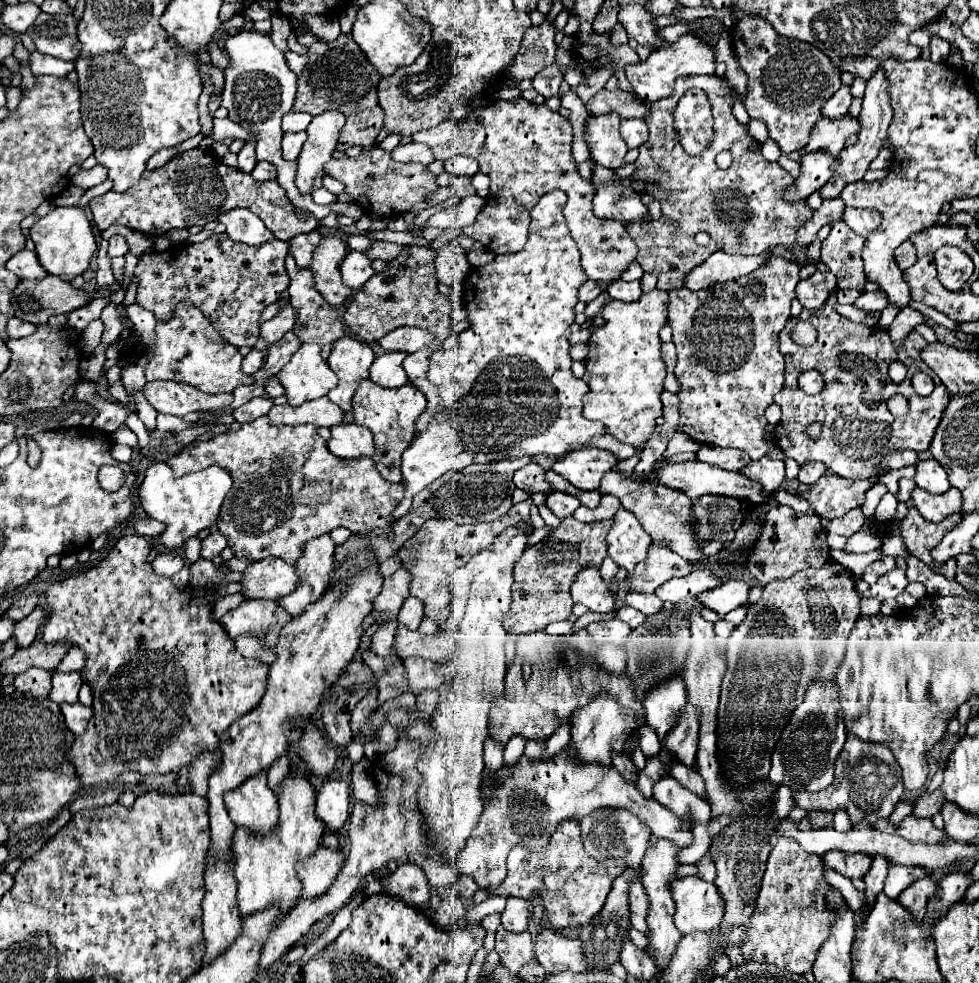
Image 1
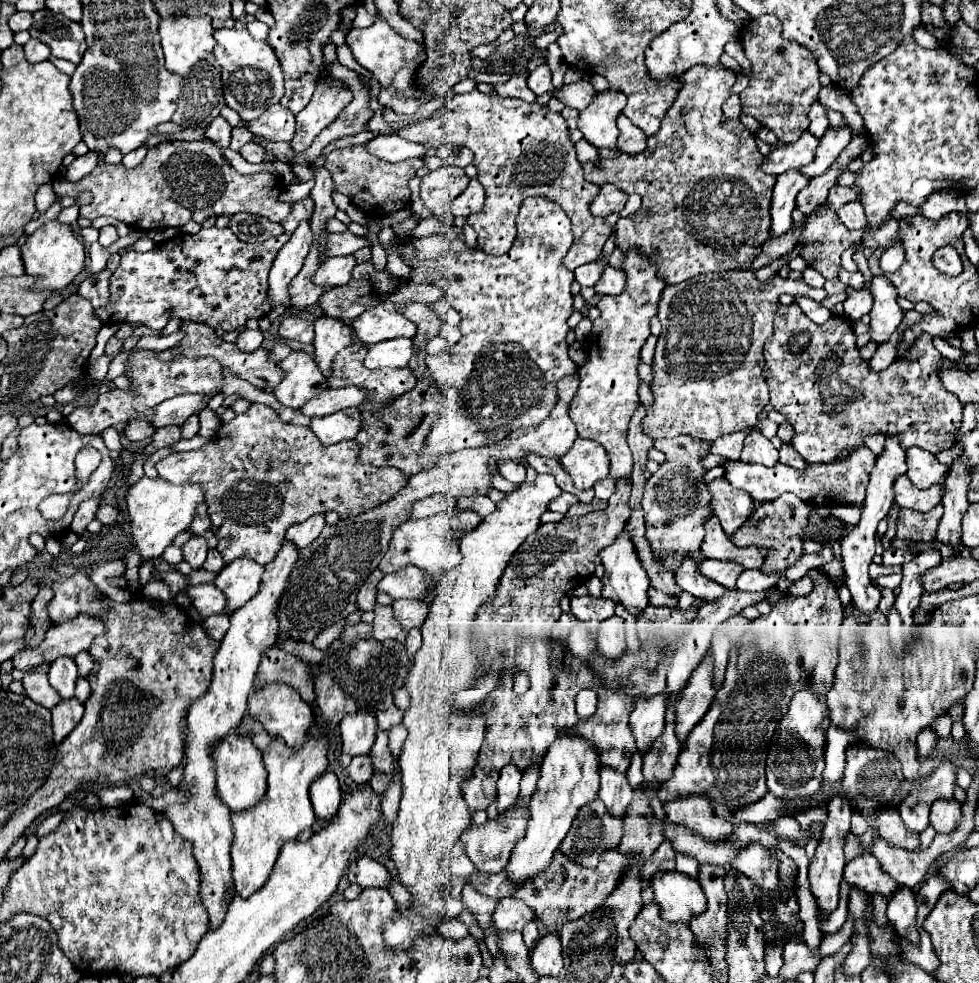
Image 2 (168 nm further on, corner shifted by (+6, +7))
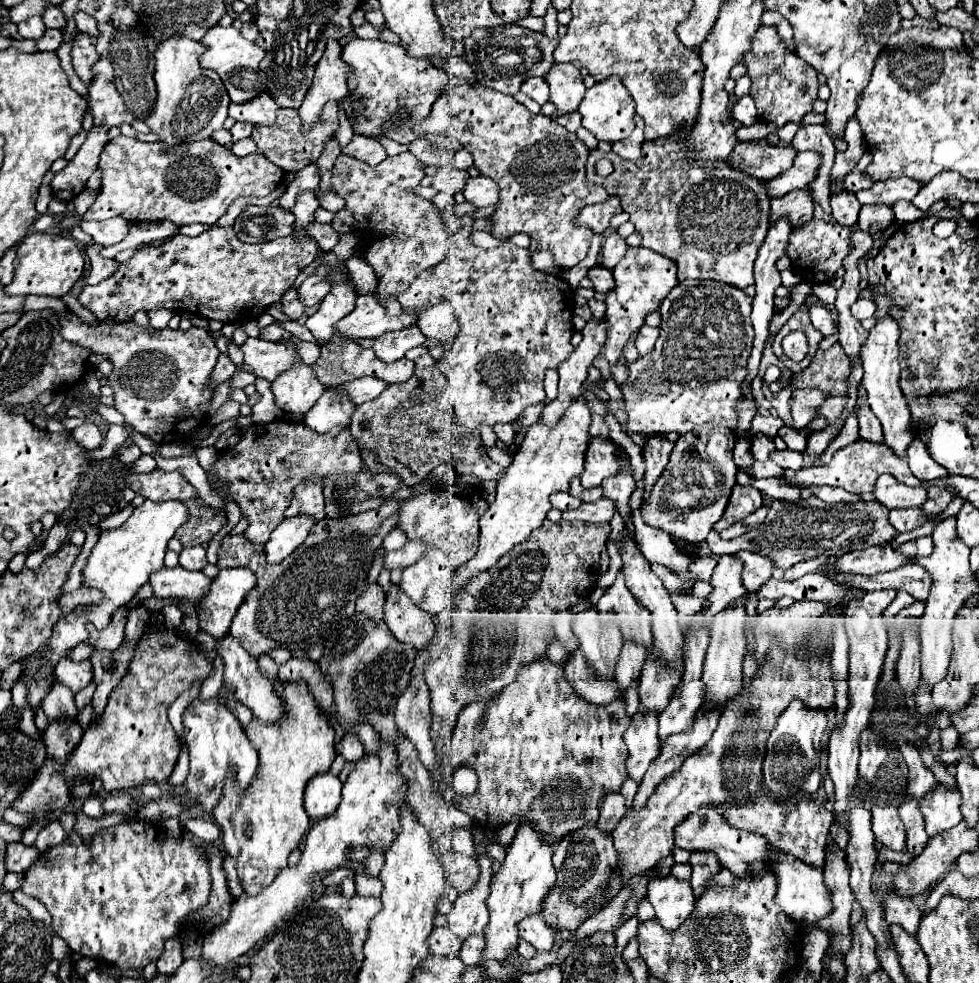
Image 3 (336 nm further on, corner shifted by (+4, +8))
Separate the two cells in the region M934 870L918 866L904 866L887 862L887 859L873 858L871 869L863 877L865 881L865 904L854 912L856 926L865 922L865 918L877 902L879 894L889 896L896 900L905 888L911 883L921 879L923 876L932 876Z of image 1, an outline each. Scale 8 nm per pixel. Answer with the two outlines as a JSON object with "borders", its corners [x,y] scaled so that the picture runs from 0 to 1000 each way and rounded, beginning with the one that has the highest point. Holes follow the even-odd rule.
{"borders":[[[[895,872],[892,873],[892,878],[890,884],[882,892],[884,896],[884,920],[877,925],[877,927],[872,928],[872,937],[874,942],[884,938],[884,934],[891,924],[891,921],[896,918],[896,913],[903,906],[903,896],[907,887],[906,874]]],[[[915,878],[907,880],[907,887],[903,896],[901,909],[915,916],[924,903],[943,891],[952,891],[954,885],[938,881],[923,881]]]]}

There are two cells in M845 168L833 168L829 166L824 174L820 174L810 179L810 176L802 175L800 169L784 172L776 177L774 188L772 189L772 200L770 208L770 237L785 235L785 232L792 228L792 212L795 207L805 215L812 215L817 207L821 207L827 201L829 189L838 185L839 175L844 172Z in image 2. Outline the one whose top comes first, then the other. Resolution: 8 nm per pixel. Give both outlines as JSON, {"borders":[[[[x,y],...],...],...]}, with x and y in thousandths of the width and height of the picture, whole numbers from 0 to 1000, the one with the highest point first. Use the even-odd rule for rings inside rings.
{"borders":[[[[847,169],[842,177],[827,182],[826,187],[819,191],[813,201],[813,211],[822,219],[829,219],[835,211],[839,211],[845,204],[847,192],[856,188],[857,178],[863,171],[851,171]]],[[[809,172],[793,180],[787,212],[787,241],[802,239],[809,232],[808,218],[813,211],[813,201],[826,184],[827,179],[819,178],[817,172]]]]}

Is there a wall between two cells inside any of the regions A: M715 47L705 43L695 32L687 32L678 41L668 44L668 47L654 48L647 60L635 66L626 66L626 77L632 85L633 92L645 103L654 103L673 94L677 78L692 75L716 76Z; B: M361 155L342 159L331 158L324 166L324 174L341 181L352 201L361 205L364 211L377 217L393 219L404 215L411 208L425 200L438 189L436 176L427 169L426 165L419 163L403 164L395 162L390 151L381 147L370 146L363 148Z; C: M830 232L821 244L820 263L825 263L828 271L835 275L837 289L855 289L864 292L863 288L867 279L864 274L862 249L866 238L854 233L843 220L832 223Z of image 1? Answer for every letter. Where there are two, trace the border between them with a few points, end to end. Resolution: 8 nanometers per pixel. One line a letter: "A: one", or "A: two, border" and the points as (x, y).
A: one
B: one
C: one

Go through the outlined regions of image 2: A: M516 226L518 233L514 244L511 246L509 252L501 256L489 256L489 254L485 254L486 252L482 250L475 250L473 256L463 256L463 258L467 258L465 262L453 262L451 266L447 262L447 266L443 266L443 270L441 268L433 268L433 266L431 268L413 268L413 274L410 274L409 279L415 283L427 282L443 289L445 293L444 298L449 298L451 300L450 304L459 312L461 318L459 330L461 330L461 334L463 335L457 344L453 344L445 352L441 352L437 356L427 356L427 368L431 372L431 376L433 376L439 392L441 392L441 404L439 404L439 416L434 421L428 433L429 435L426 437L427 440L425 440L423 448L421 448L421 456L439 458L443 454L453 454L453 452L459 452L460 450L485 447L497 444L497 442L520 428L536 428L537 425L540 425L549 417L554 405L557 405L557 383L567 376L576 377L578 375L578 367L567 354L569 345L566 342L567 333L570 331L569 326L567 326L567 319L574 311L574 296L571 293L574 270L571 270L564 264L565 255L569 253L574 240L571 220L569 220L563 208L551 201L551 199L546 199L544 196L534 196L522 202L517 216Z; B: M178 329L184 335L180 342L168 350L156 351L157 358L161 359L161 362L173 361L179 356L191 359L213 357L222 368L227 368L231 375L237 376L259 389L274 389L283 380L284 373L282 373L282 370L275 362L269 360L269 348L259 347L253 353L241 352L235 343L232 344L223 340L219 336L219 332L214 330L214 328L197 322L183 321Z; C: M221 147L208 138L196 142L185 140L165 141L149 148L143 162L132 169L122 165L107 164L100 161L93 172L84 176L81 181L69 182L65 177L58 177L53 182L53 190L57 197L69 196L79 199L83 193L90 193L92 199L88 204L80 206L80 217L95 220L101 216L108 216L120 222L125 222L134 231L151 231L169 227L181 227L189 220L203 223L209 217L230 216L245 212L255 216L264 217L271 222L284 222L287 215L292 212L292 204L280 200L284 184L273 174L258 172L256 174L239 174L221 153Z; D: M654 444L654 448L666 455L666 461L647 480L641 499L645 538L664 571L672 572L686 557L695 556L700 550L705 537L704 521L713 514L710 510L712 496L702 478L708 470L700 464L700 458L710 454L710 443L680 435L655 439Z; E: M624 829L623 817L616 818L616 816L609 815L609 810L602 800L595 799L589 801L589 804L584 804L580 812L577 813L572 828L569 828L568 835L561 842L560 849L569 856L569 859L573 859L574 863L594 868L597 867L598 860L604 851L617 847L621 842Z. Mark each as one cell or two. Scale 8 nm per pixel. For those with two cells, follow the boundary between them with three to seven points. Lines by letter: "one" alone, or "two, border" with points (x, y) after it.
A: one
B: one
C: one
D: one
E: one

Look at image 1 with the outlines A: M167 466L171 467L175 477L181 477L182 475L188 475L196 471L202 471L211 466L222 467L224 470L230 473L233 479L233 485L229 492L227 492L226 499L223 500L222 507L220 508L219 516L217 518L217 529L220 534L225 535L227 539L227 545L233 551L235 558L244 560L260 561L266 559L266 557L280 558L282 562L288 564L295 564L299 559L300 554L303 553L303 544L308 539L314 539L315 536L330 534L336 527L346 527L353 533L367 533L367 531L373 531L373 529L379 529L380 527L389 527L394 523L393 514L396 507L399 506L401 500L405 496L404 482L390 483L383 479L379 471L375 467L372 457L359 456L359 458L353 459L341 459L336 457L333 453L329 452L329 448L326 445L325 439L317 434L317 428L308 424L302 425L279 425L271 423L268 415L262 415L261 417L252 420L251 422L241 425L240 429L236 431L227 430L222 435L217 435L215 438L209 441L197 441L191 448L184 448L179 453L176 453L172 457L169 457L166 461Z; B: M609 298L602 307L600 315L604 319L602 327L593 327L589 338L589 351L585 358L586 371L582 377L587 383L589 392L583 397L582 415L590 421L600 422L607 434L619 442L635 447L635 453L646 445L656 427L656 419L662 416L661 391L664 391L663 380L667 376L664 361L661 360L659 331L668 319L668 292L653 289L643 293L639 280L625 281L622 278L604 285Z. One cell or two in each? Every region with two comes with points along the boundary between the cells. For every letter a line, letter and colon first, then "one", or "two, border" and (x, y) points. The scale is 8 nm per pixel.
A: one
B: two, border (642, 292), (633, 301), (609, 299)

